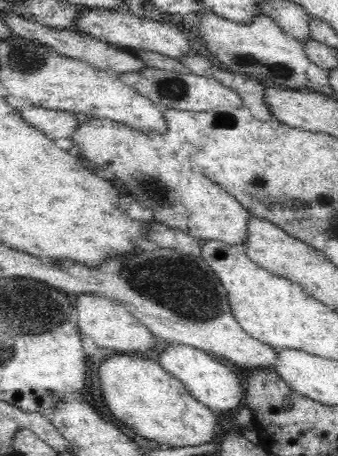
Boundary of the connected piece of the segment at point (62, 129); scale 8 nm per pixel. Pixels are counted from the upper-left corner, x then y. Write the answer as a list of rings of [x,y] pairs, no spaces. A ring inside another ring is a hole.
[[[27,106],[19,112],[26,123],[39,129],[52,140],[60,137],[71,139],[71,135],[81,124],[76,120],[74,113],[44,109],[40,106]]]

